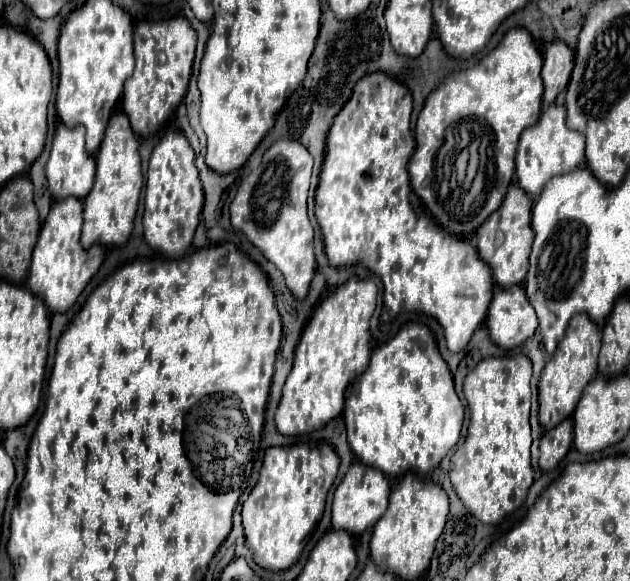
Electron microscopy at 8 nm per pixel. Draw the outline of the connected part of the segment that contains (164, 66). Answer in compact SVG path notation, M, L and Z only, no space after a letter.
M176 16L160 24L140 22L136 26L134 30L136 68L134 74L124 82L122 108L128 114L132 130L138 136L146 138L154 134L156 128L182 102L192 72L194 50L196 50L196 30L184 16Z

